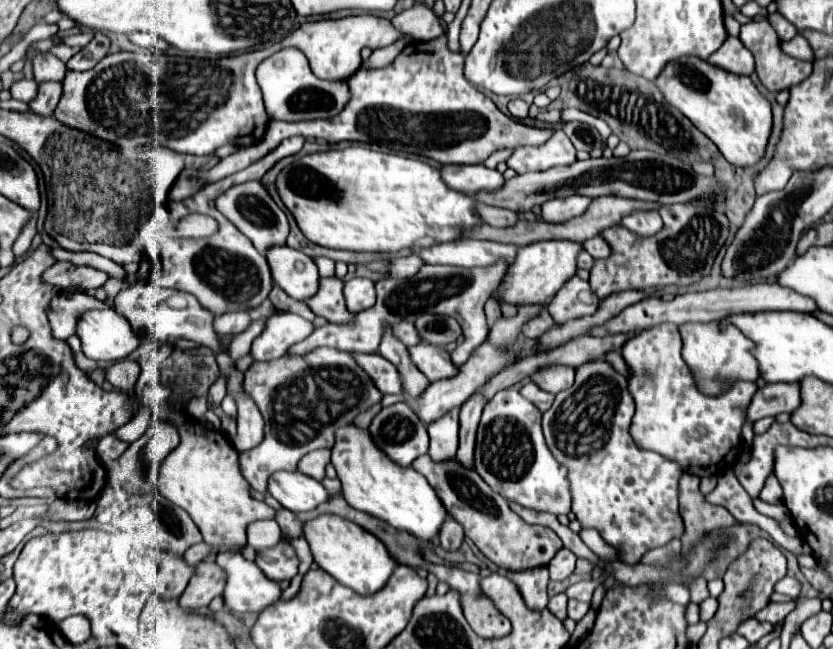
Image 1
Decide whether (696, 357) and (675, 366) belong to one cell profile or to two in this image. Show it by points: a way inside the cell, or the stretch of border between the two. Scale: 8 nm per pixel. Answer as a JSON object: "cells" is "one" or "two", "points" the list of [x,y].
{"cells":"two","points":[[678,326],[682,337],[683,359],[693,370],[694,378],[698,382],[698,388],[707,395],[710,395]]}

